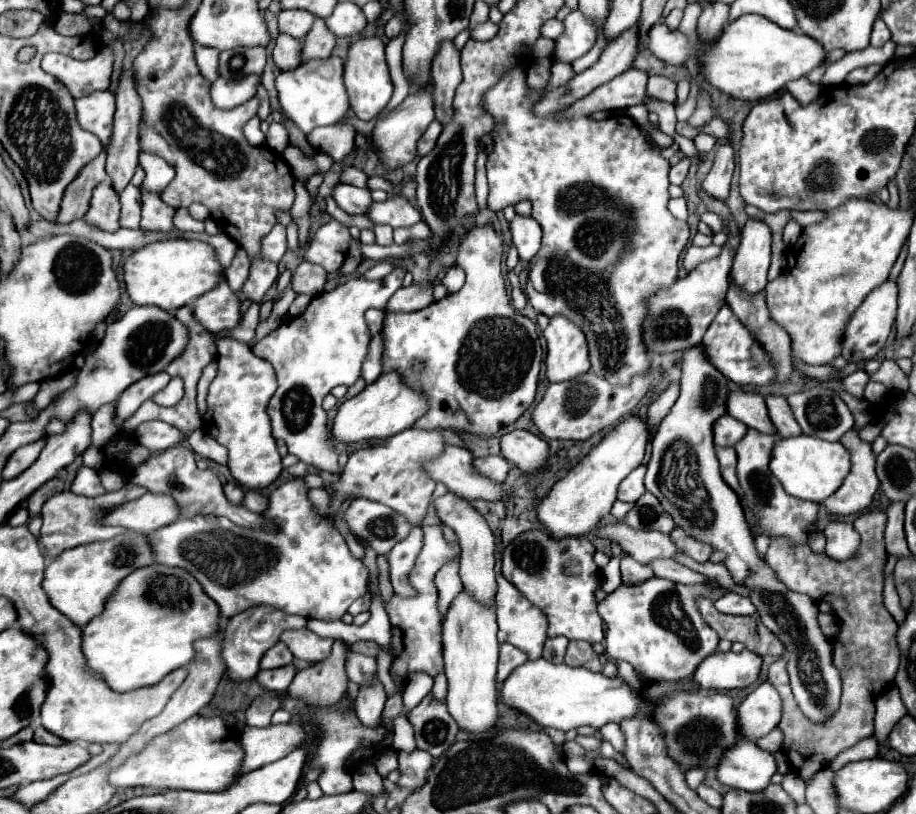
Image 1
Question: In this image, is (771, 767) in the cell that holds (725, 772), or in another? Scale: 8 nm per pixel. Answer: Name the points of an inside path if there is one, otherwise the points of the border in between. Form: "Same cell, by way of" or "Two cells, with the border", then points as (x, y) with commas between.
Same cell, by way of (749, 771)

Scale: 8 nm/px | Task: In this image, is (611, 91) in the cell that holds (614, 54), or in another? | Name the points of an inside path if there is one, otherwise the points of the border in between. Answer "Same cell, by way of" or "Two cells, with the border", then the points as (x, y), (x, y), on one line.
Two cells, with the border (567, 107), (574, 104), (576, 100), (588, 96), (598, 86), (613, 80), (616, 76), (632, 67)

